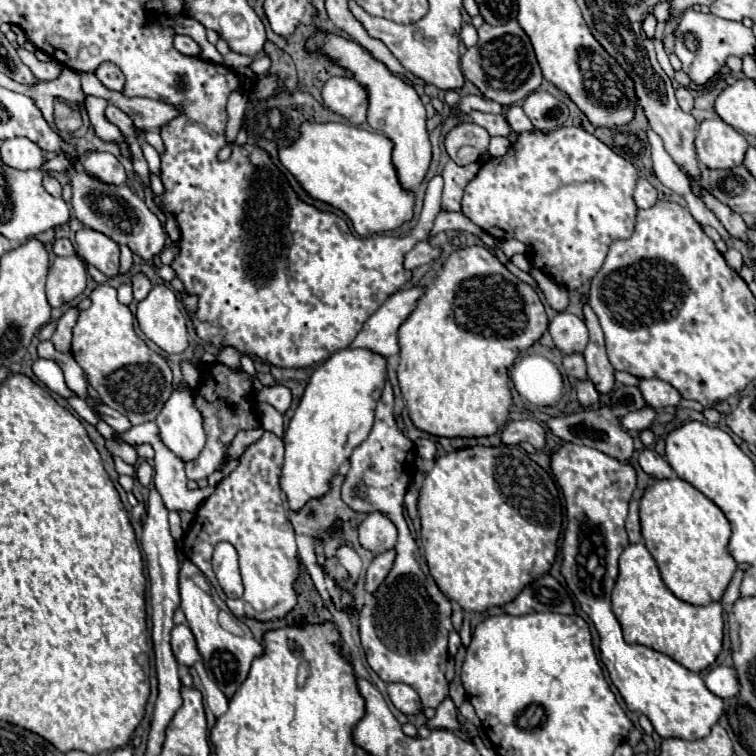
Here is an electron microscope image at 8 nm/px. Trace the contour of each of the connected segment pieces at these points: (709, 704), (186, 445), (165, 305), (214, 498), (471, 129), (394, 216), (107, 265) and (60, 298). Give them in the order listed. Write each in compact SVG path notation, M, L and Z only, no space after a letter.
M566 442L552 454L552 472L566 498L568 526L562 544L562 574L582 610L596 624L602 638L600 656L608 674L620 690L630 710L642 712L662 738L702 740L724 714L724 702L712 694L704 680L672 660L670 656L646 646L626 644L620 624L610 608L610 594L618 578L618 556L630 544L624 528L628 502L636 488L636 472L630 464L620 464L604 452Z
M178 386L172 392L162 412L158 414L156 424L160 428L164 444L184 462L194 460L202 452L206 444L206 434L190 388Z
M154 286L148 296L138 302L136 320L140 330L164 352L178 354L188 348L186 320L174 292L168 286Z
M264 432L262 434L262 438L260 440L256 440L256 442L252 442L246 450L244 450L244 454L238 458L238 466L236 466L236 470L232 470L226 478L222 478L220 482L218 482L218 486L216 486L216 490L210 494L210 498L206 498L204 500L204 504L200 506L200 510L198 510L198 514L196 514L196 518L194 518L194 522L192 522L192 526L190 526L190 530L184 534L184 540L182 540L182 544L184 544L184 554L186 554L186 558L190 558L204 574L206 574L206 578L212 582L212 586L218 586L218 582L216 582L216 576L214 576L214 572L212 572L212 566L210 566L210 558L212 558L212 546L216 546L218 542L230 542L234 548L236 548L236 552L238 552L238 558L240 558L240 572L242 572L242 582L244 582L244 586L248 586L248 590L244 590L244 594L240 596L240 598L236 598L236 600L232 600L232 598L226 598L224 594L222 594L222 598L224 598L224 602L226 602L226 606L232 610L232 614L236 614L236 616L248 616L248 618L256 618L256 620L274 620L274 618L282 618L286 612L290 612L292 608L294 608L294 604L296 604L296 592L294 592L294 580L296 580L296 576L298 576L298 548L296 548L296 540L294 540L294 528L292 528L292 524L290 524L290 520L288 520L288 516L286 516L286 508L284 508L284 500L282 500L282 490L280 490L280 470L282 470L282 460L284 460L284 442L282 442L282 438L278 438L276 434L272 434L272 432Z
M462 122L446 134L444 144L450 158L456 164L466 166L470 162L476 162L488 150L490 138L492 136L482 126L474 122Z
M312 124L300 126L300 138L280 150L280 162L300 180L312 198L320 198L342 210L360 236L382 234L400 228L414 216L414 192L404 190L392 164L392 140L380 132L346 124Z
M86 226L80 228L76 232L76 252L80 258L94 264L106 276L116 276L120 270L118 244L98 230L92 230Z
M56 256L52 260L46 294L52 308L72 302L86 288L86 268L78 256Z

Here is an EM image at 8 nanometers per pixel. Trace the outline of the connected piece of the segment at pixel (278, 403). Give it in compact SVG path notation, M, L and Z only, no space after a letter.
M272 386L272 388L264 388L256 394L256 402L268 402L272 404L278 412L286 412L290 402L292 402L292 394L286 386Z

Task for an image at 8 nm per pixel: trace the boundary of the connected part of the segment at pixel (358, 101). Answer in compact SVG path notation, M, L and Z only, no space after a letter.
M330 78L322 88L322 100L326 108L344 116L356 126L366 120L366 88L360 86L354 78Z

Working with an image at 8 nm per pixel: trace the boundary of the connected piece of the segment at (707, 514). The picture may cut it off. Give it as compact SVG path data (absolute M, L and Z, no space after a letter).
M682 478L656 480L640 498L640 522L644 546L656 560L662 580L674 596L694 606L722 600L738 564L726 550L730 522L712 500Z

